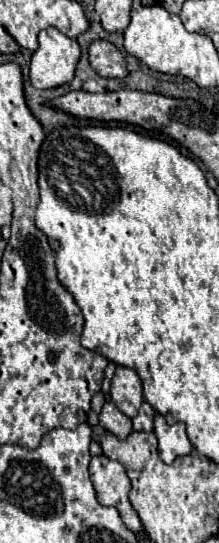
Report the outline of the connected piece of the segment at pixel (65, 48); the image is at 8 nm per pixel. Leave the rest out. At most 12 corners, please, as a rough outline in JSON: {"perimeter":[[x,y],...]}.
{"perimeter":[[58,28],[38,36],[36,88],[74,78],[82,48]]}

